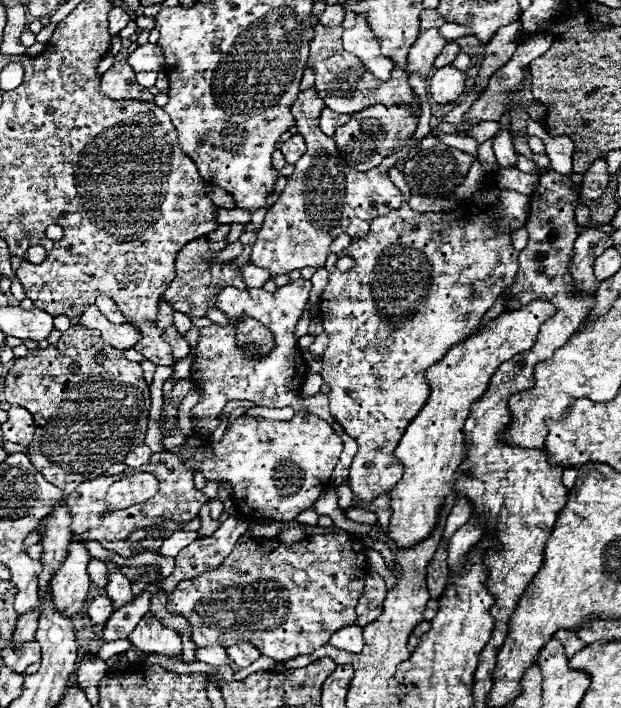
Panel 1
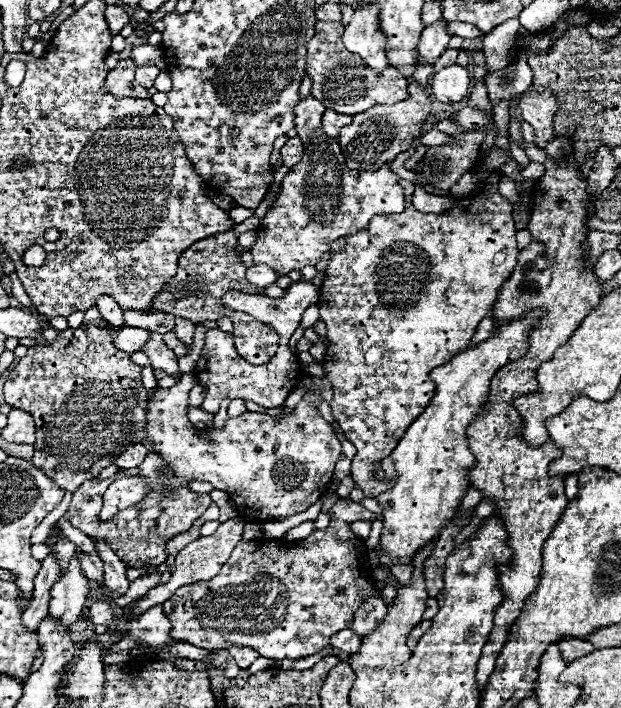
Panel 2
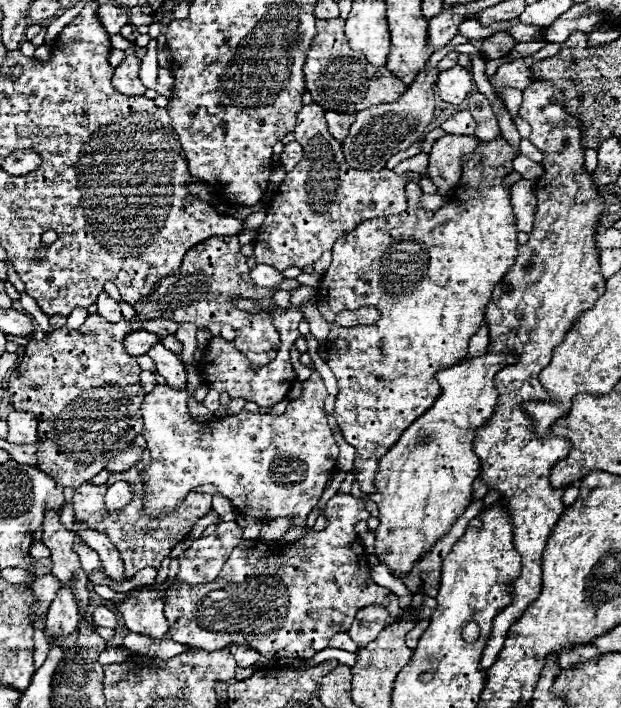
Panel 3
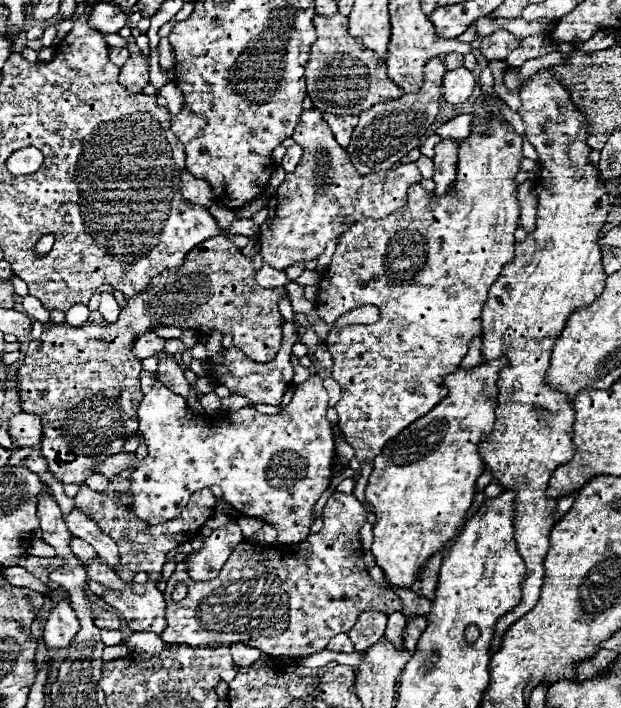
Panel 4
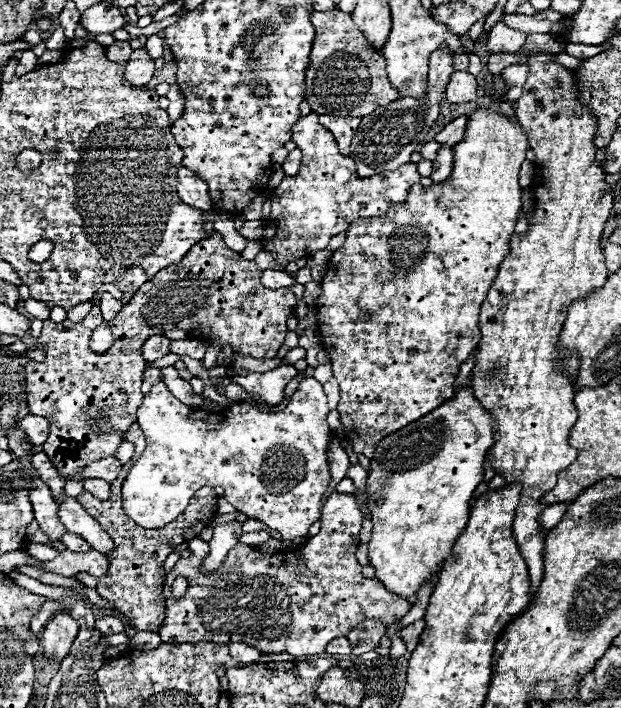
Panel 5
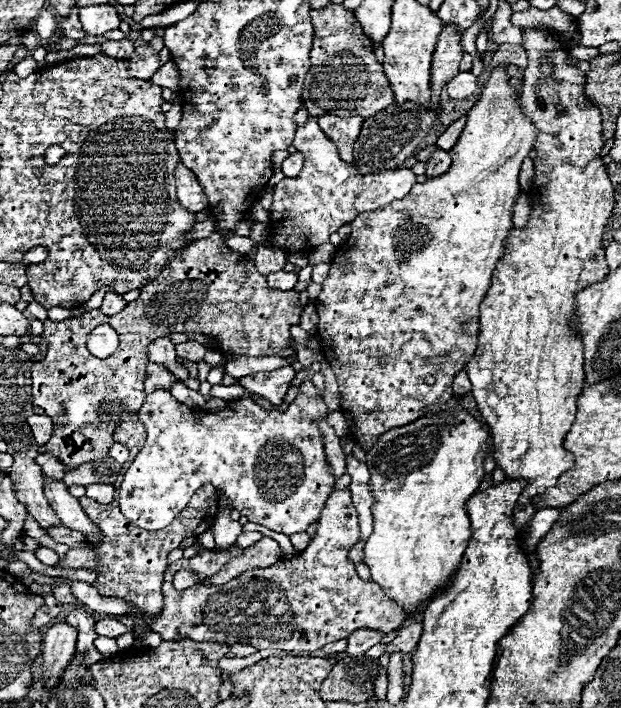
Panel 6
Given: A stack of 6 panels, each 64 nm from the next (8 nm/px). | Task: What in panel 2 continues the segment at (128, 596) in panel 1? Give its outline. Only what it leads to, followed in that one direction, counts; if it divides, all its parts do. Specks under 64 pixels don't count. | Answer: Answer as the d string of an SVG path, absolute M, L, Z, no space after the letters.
M94 538L96 542L96 548L98 548L98 554L104 562L104 584L118 592L118 594L124 594L128 590L128 580L126 580L126 564L116 556L116 552L106 544L106 540L98 540Z

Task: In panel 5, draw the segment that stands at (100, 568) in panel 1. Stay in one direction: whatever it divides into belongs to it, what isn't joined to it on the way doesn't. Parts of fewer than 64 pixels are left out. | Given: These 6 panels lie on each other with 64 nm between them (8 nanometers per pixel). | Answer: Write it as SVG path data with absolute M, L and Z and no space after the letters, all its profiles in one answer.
M66 532L62 536L62 544L66 544L66 548L72 552L88 552L90 550L90 544L86 544L86 540L82 540L82 536L76 536L72 532Z

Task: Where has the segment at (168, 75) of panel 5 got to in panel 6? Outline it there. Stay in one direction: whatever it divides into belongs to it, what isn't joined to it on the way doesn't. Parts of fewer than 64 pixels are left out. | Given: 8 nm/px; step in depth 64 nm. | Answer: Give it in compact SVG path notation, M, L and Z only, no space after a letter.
M166 62L158 68L158 72L152 76L150 80L152 84L158 84L158 86L164 86L164 88L170 88L172 92L178 90L178 70L172 62Z

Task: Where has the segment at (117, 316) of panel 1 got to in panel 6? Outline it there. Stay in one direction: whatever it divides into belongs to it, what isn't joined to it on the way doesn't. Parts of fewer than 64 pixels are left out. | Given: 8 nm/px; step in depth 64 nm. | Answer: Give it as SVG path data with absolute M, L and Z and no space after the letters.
M106 292L100 310L102 310L106 316L114 316L114 314L122 312L122 310L126 308L126 304L128 304L128 302L126 302L122 296L118 296L118 294L114 294L114 292Z

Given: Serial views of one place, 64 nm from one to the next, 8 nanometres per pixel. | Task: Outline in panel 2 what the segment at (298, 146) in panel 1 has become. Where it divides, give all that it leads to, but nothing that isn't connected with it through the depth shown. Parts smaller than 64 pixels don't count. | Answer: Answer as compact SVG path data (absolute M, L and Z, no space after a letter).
M290 138L286 144L284 144L284 148L280 150L280 154L282 154L282 160L284 160L284 166L288 166L288 168L292 168L294 164L298 164L298 160L302 158L302 142L298 140L298 138Z

